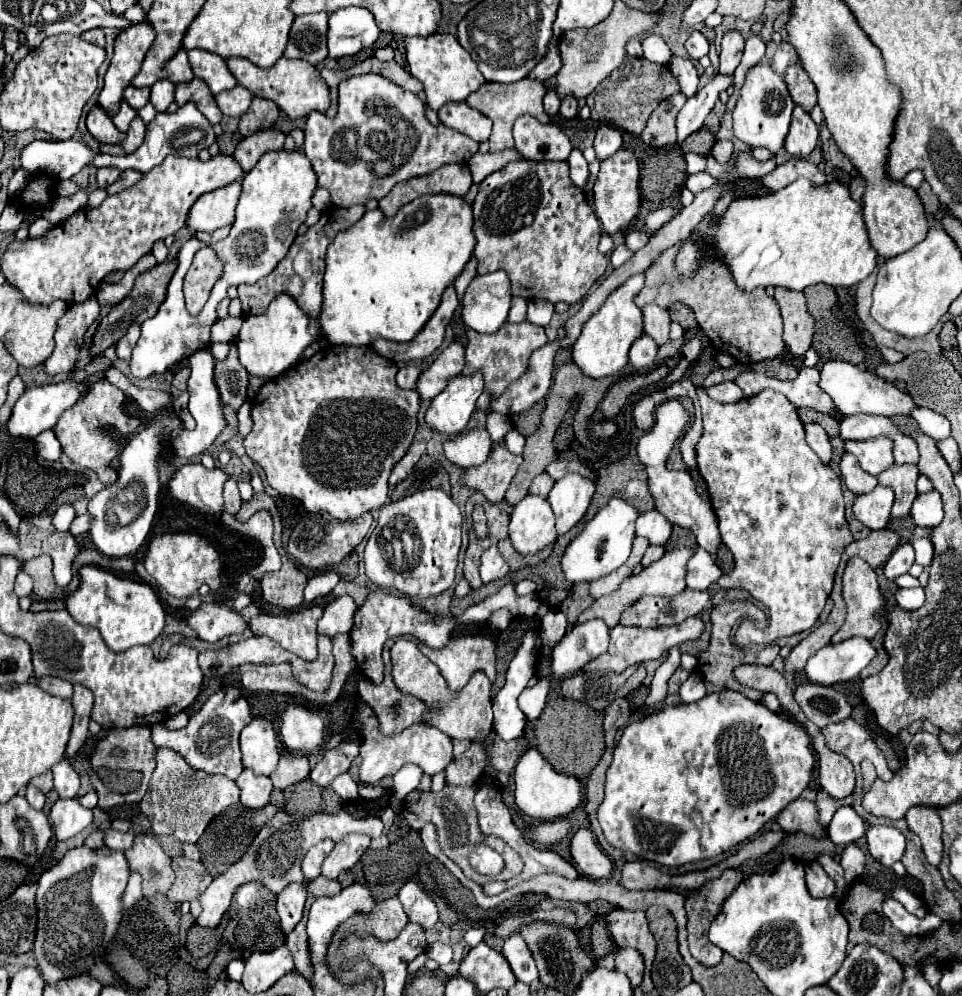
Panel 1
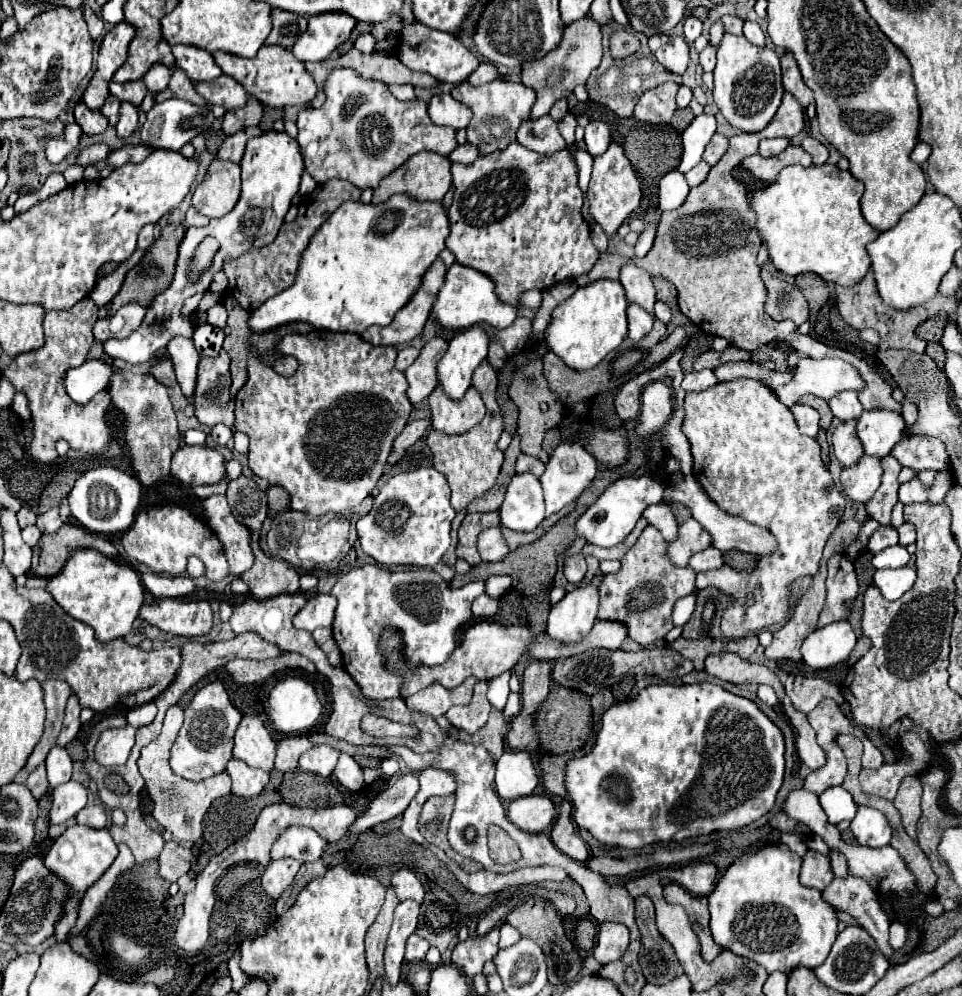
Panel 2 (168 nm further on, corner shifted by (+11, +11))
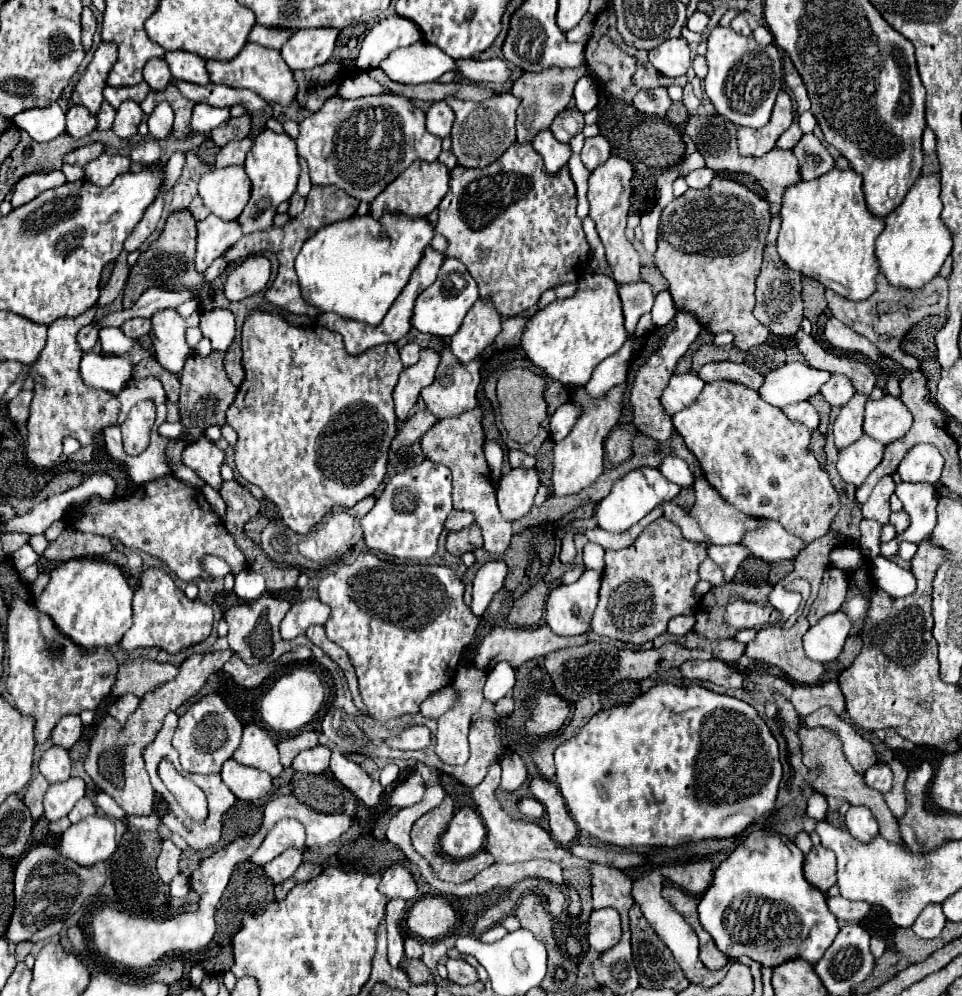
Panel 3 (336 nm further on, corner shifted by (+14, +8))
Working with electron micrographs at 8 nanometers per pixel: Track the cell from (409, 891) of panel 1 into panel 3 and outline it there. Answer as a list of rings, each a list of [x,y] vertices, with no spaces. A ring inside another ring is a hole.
[[[390,866],[380,882],[380,892],[386,894],[390,900],[392,898],[402,898],[402,900],[414,900],[418,896],[416,882],[412,874],[404,866]]]

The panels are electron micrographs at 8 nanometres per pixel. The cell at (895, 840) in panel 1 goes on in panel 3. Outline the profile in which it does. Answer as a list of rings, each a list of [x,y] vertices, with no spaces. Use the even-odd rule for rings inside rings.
[[[850,806],[848,808],[846,828],[860,842],[870,842],[878,834],[878,822],[872,816],[872,812],[864,806]]]

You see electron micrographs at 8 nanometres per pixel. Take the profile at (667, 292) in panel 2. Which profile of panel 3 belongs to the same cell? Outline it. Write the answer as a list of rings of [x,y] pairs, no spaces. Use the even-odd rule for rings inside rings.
[[[642,266],[642,278],[654,288],[654,294],[668,288],[668,282],[664,280],[664,276],[660,274],[660,270],[656,266]]]

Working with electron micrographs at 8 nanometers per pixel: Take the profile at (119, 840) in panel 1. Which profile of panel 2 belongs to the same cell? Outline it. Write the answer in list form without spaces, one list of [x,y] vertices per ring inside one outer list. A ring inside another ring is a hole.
[[[87,805],[77,813],[77,823],[91,829],[107,829],[107,815],[101,805]]]

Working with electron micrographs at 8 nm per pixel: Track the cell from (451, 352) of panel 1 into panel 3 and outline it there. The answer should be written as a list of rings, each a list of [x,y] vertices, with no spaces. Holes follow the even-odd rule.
[[[422,348],[420,360],[414,366],[402,370],[400,380],[394,388],[394,404],[396,404],[396,418],[404,422],[408,418],[410,408],[416,404],[422,388],[434,382],[434,372],[440,362],[440,356],[434,350]]]

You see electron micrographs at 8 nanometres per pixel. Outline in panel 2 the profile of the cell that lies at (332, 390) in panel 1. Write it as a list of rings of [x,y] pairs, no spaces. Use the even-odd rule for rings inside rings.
[[[333,331],[287,335],[277,349],[297,359],[297,371],[285,377],[263,365],[257,357],[251,357],[249,379],[235,397],[233,429],[249,435],[249,467],[269,485],[285,487],[291,495],[291,509],[305,511],[313,517],[353,509],[373,493],[383,475],[391,445],[411,413],[405,393],[407,379],[393,367],[397,351],[395,347],[367,345],[355,333]]]

